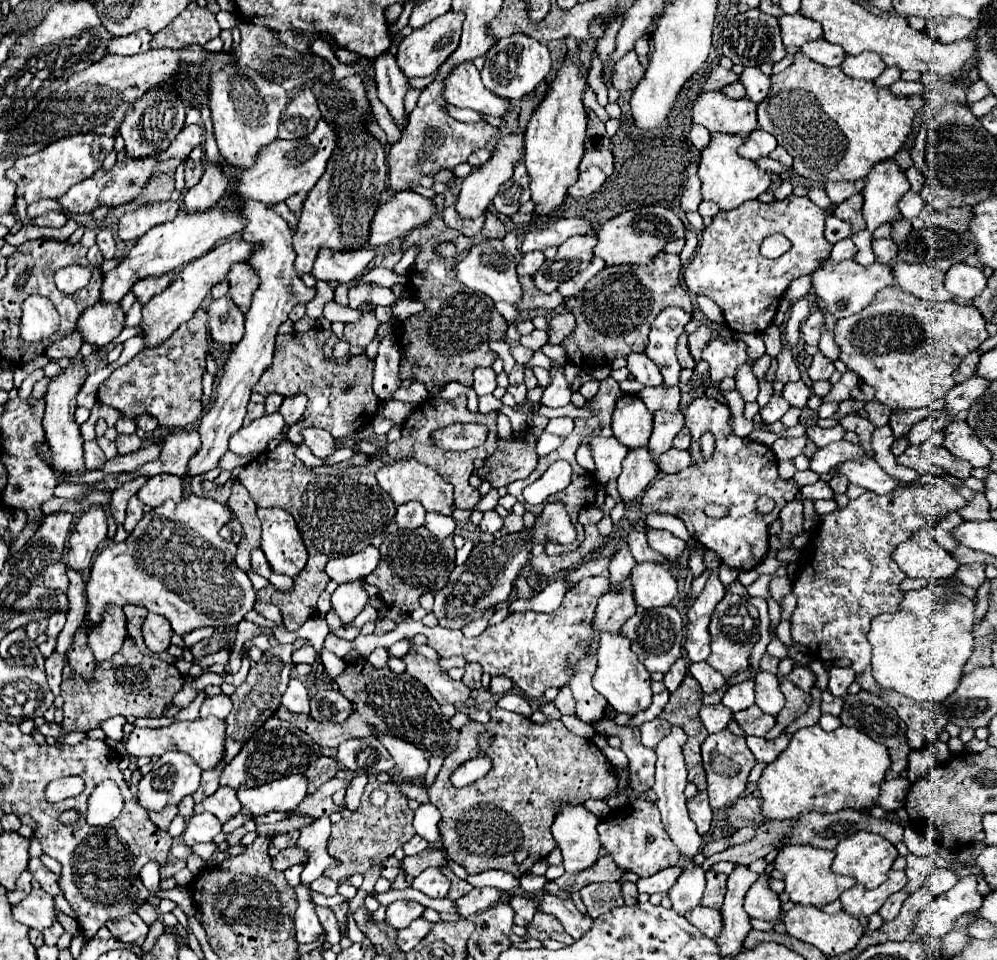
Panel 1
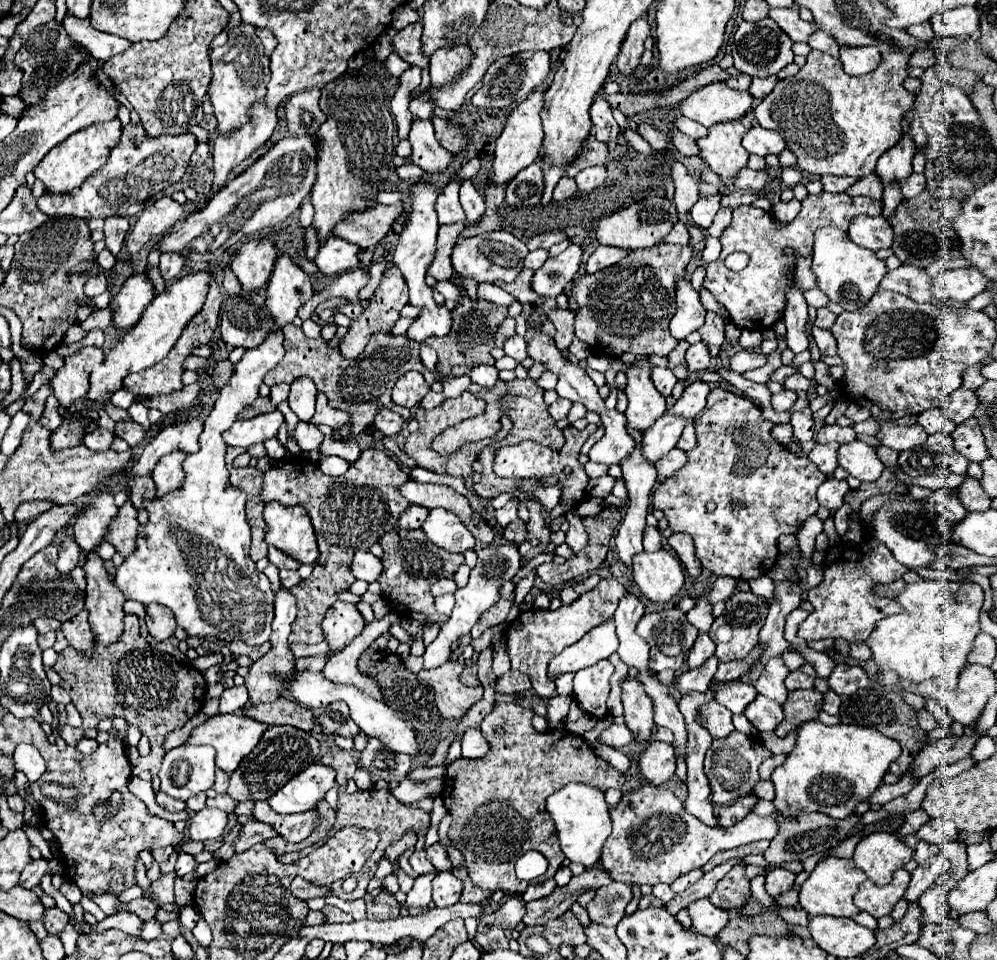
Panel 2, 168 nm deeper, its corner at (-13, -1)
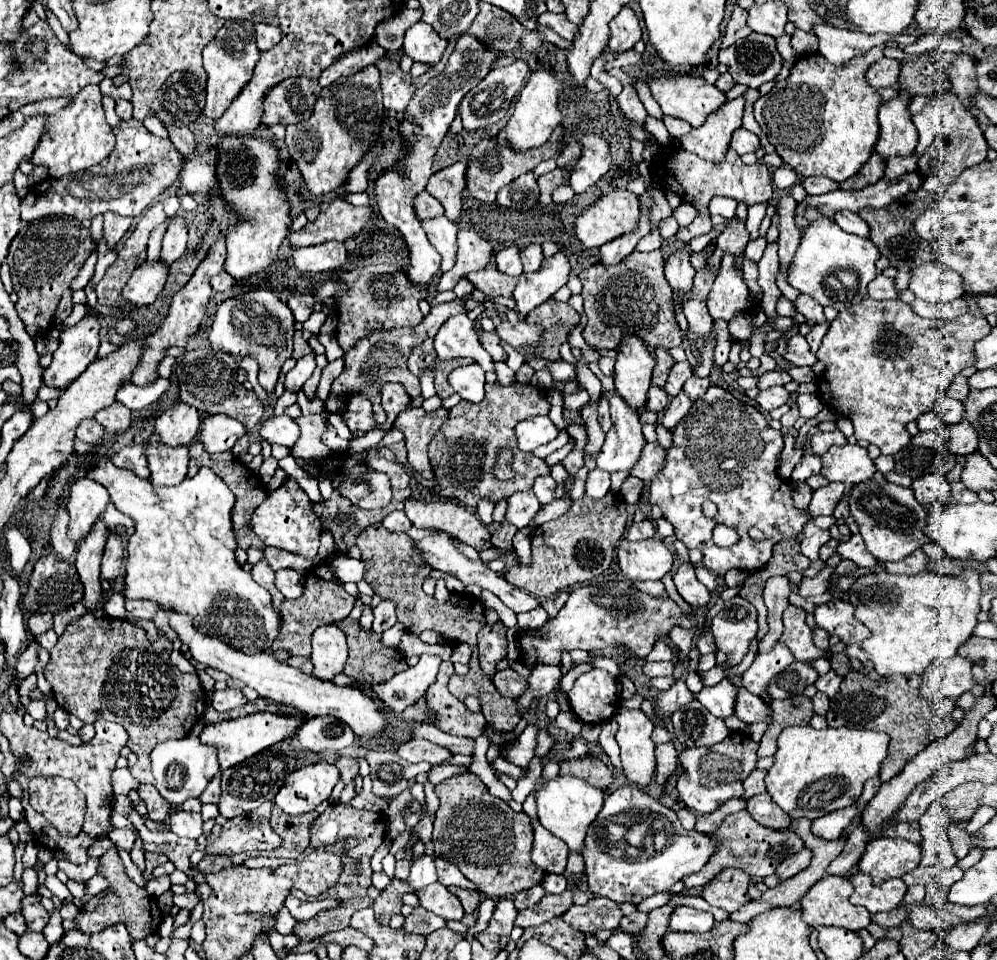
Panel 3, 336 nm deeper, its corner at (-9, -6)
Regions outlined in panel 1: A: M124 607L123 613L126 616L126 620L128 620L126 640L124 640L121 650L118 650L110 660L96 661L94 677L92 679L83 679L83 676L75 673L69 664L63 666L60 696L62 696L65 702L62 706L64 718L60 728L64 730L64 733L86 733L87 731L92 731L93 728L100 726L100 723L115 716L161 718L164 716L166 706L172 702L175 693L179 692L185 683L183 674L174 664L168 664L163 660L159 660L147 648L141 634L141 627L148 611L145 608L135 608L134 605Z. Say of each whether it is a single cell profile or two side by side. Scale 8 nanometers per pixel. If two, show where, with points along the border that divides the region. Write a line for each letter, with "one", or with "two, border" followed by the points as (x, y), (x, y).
A: two, border (128, 632), (136, 647), (142, 653), (151, 655)

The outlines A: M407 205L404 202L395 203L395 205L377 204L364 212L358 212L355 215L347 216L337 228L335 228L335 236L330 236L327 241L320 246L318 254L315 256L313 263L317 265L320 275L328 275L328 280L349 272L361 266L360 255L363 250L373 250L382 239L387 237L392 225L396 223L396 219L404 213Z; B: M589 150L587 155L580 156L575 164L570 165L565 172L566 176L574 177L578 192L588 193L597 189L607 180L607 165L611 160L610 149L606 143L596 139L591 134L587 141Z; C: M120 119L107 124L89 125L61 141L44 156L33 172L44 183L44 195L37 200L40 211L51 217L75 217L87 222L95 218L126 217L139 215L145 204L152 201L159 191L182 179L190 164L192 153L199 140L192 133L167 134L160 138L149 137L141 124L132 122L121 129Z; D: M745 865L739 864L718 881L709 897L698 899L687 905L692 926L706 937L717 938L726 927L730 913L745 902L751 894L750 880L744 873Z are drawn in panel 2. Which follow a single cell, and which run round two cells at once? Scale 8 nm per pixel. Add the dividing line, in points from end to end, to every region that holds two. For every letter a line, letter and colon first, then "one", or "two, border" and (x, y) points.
A: two, border (335, 236), (354, 242), (363, 249)
B: two, border (605, 168), (601, 165), (586, 167), (575, 178)
C: two, border (122, 129), (119, 141), (109, 152), (105, 163), (82, 184), (68, 192), (44, 194)
D: two, border (706, 898), (718, 906), (729, 913)

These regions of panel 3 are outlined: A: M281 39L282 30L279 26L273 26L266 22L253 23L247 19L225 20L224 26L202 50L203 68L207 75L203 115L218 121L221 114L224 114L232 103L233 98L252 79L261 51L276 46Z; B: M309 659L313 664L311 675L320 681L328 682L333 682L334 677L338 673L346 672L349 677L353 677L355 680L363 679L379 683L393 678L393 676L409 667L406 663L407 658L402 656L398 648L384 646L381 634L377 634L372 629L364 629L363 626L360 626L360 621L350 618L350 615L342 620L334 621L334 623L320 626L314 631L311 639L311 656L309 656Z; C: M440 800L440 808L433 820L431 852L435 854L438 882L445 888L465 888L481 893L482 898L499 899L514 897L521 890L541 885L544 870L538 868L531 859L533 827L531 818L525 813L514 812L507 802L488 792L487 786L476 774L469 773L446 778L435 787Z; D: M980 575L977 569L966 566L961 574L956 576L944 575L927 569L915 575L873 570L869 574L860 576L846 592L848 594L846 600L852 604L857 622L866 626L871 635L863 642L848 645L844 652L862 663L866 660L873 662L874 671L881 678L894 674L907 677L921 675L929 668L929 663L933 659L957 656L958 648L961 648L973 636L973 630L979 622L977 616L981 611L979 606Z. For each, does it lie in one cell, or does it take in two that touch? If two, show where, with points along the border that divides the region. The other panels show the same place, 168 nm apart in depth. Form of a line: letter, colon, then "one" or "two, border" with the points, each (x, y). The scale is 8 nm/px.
A: two, border (254, 23), (255, 44), (261, 50)
B: two, border (332, 624), (345, 636), (348, 654), (342, 668), (344, 671)
C: two, border (435, 857), (442, 857), (452, 863), (480, 891)
D: one

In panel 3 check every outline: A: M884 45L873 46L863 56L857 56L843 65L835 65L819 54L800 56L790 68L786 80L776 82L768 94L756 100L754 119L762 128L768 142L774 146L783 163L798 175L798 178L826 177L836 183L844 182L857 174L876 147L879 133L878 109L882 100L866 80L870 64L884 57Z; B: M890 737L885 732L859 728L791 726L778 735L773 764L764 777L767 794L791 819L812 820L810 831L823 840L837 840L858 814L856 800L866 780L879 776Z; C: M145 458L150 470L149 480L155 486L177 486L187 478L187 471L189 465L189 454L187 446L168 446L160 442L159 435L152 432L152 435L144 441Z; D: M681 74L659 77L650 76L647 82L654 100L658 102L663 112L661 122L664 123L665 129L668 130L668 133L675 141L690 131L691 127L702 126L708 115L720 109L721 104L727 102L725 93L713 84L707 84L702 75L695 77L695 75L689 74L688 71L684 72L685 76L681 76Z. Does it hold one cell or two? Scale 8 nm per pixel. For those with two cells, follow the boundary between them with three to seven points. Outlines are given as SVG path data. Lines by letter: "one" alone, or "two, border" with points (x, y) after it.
A: one
B: two, border (855, 803), (833, 811), (812, 820)
C: one
D: two, border (663, 115), (672, 115), (683, 119), (690, 127)

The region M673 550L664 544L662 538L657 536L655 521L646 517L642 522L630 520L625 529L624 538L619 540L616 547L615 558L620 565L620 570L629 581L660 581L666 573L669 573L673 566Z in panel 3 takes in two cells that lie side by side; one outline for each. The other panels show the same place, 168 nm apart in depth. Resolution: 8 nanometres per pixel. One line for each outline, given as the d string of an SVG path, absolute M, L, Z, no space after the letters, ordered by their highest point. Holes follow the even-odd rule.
M646 517L642 522L633 522L630 520L625 529L625 540L637 541L637 540L648 540L657 536L655 529L655 521Z
M660 536L648 540L619 540L615 558L629 581L660 581L673 566L673 550Z

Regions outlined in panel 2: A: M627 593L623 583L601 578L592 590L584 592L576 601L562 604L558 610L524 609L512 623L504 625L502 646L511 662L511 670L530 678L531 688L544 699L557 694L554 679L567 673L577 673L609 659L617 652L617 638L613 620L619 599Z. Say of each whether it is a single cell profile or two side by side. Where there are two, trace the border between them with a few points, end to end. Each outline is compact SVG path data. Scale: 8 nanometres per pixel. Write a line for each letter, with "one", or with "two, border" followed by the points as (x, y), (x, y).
A: two, border (612, 620), (596, 624), (565, 648), (548, 665), (547, 671), (553, 679)

